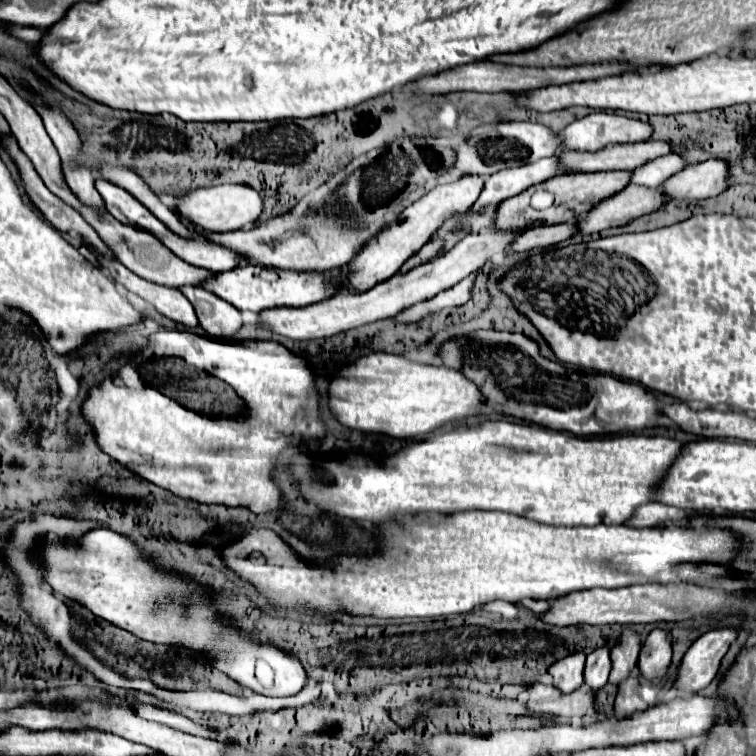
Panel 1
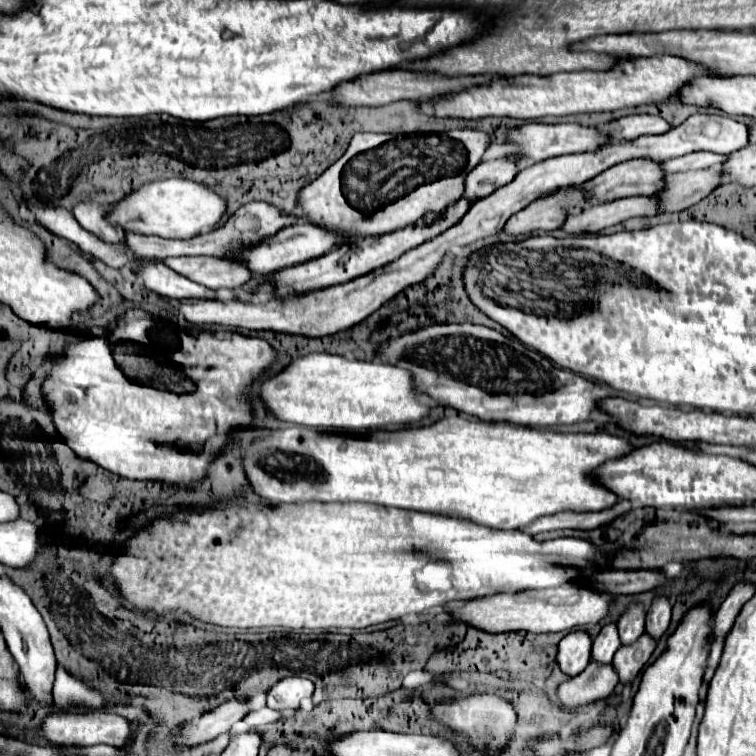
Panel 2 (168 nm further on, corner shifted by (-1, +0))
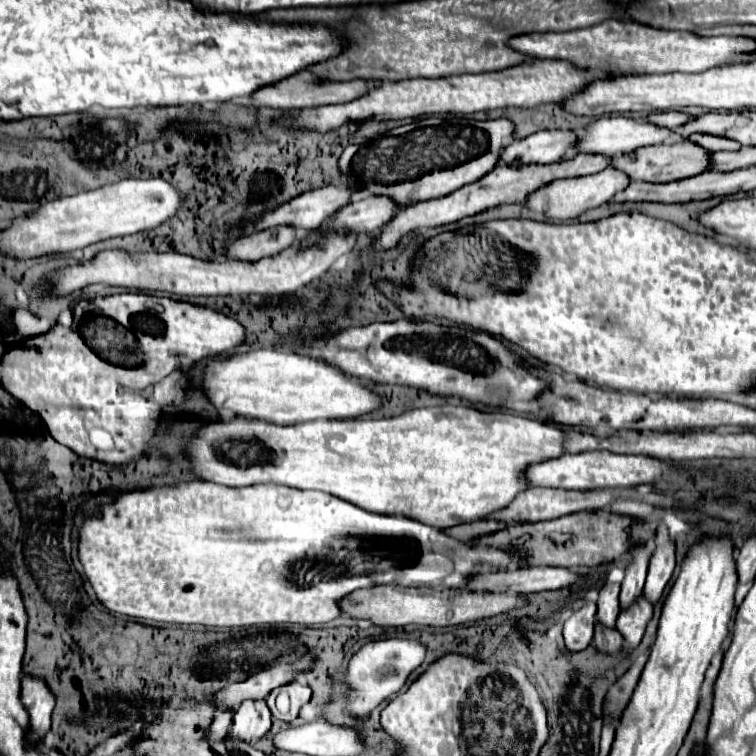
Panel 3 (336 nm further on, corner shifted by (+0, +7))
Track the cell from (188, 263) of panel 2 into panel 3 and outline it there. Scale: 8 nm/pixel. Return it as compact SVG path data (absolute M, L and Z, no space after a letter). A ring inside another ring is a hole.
M266 229L262 233L232 241L228 245L228 257L242 261L258 261L290 247L296 239L296 229Z

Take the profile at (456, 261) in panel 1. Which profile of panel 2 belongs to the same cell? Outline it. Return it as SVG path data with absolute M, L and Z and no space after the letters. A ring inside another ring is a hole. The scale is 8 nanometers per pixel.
M561 188L551 196L531 202L521 212L513 214L503 230L511 230L511 236L531 236L533 232L553 232L565 222L569 210L583 210L583 192L577 188Z

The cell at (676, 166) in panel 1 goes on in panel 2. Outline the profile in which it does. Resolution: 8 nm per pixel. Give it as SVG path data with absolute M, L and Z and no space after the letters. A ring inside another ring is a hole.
M693 152L681 158L673 158L661 164L661 168L665 170L665 174L673 174L673 172L687 172L687 170L703 170L703 168L713 168L719 166L727 160L727 156L723 154L715 154L715 152Z

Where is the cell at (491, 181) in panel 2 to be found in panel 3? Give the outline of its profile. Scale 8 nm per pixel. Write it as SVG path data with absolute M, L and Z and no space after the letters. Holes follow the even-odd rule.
M550 129L550 131L538 131L526 139L516 139L502 151L504 163L554 163L560 161L568 149L574 147L576 135L574 131L566 129Z

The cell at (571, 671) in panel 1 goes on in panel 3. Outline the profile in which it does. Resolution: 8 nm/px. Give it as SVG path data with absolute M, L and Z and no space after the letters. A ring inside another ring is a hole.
M584 601L582 607L574 609L568 621L564 623L564 641L568 651L582 651L590 645L594 635L596 621L596 603Z

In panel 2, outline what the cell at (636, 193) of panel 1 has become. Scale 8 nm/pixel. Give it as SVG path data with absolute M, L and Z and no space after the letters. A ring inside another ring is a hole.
M707 168L707 170L695 170L695 172L679 172L679 174L667 174L665 178L665 186L663 192L657 192L655 196L663 196L663 212L659 214L667 214L667 212L681 212L693 204L697 204L703 196L707 196L707 192L715 190L721 184L721 174L715 168Z

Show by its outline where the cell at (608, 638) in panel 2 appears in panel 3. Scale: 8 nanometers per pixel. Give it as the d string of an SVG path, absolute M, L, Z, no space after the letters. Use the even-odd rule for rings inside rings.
M606 581L600 589L600 597L598 597L598 613L596 619L598 623L606 625L606 627L614 627L616 617L620 613L620 601L618 601L618 593L620 593L620 583L610 583Z

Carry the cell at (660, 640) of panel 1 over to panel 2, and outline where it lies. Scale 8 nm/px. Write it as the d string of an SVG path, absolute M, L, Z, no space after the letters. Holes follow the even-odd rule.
M657 598L653 602L653 606L647 612L647 626L645 632L653 636L653 640L659 640L667 628L669 628L669 620L671 620L671 604L667 598Z

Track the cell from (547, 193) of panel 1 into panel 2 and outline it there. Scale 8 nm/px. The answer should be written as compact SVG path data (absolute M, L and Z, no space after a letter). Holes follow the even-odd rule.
M627 160L579 184L579 188L591 196L589 206L627 196L653 196L663 188L663 170L653 160Z

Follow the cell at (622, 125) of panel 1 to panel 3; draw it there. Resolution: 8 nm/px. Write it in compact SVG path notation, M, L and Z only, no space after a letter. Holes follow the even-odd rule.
M660 111L660 113L652 113L646 117L646 121L660 125L660 127L668 127L668 129L678 129L680 125L684 125L686 121L692 121L694 117L688 113L680 113L680 111Z

